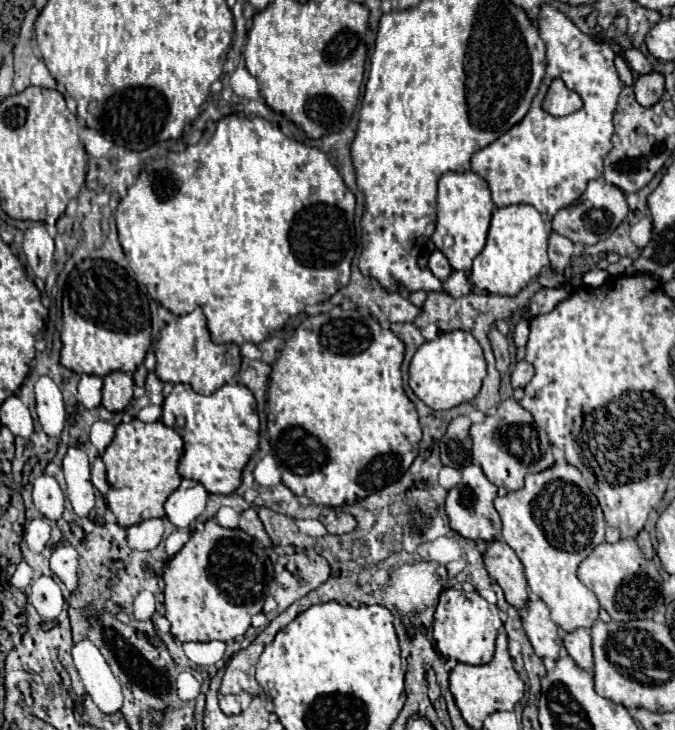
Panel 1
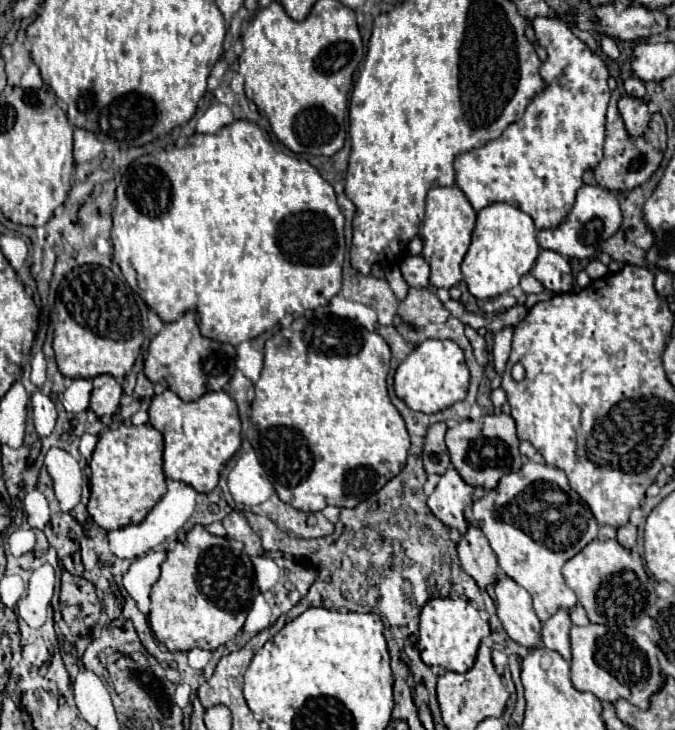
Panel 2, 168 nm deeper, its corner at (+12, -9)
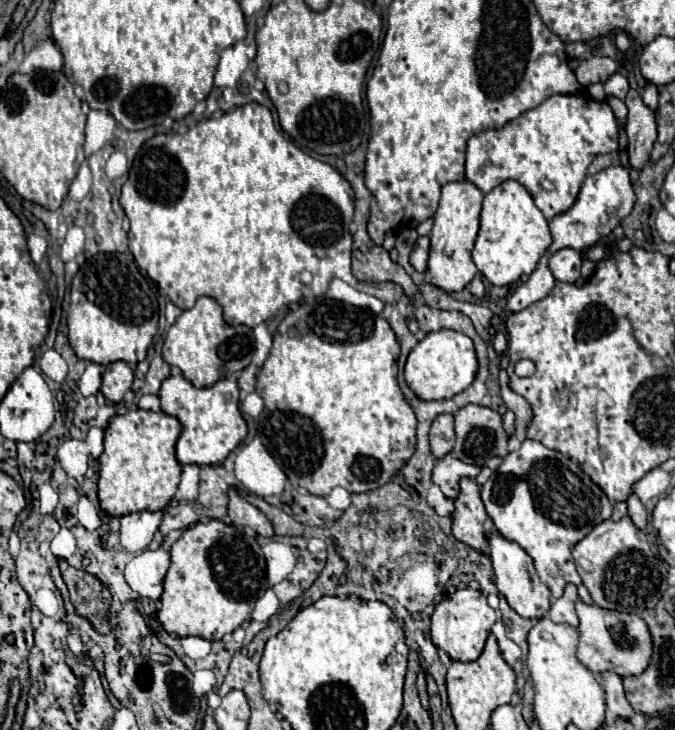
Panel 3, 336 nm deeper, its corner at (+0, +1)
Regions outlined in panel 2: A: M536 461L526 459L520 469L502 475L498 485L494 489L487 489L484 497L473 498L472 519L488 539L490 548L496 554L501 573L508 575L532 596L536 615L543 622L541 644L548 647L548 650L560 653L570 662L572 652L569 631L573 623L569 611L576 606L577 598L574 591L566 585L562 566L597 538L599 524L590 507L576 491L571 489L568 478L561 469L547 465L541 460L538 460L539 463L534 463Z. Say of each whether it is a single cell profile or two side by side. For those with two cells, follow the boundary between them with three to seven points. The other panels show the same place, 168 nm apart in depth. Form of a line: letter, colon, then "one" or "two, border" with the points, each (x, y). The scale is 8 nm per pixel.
A: two, border (568, 611), (565, 608), (559, 608), (543, 622)

